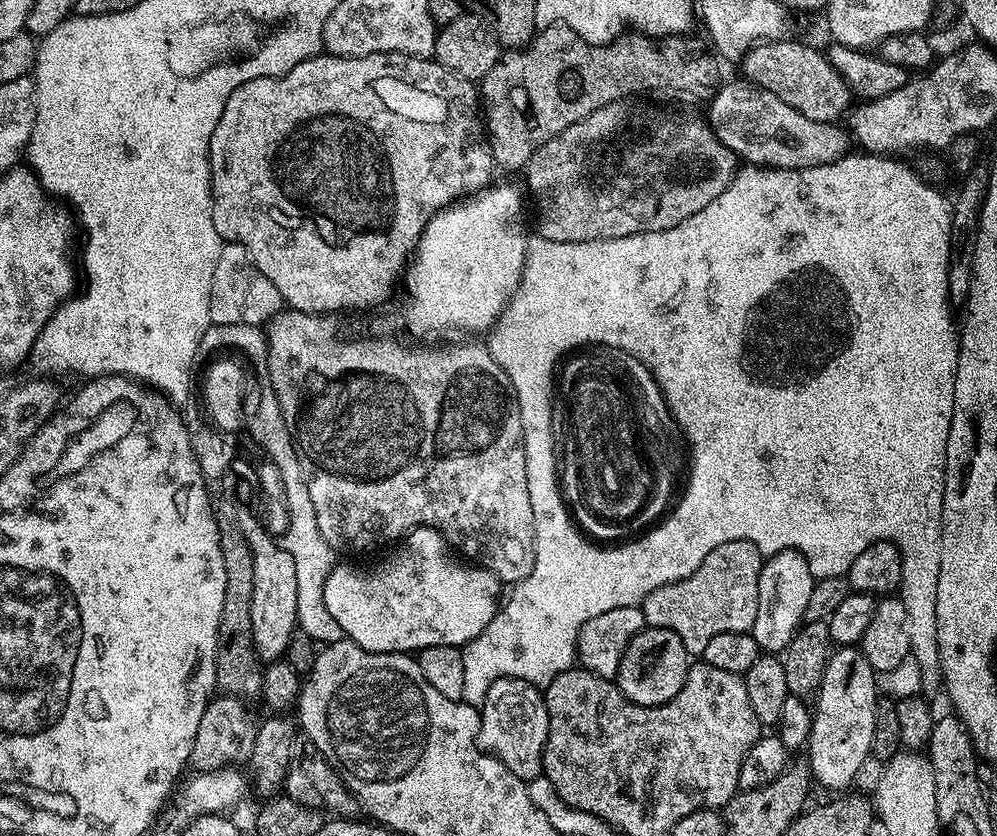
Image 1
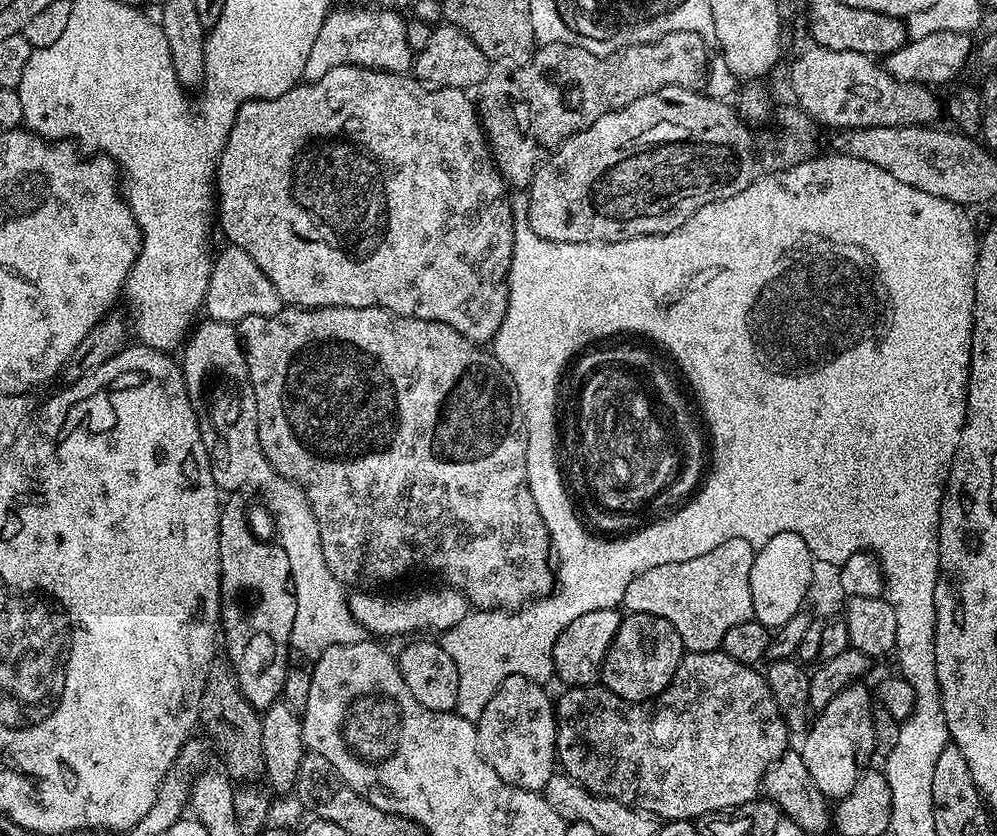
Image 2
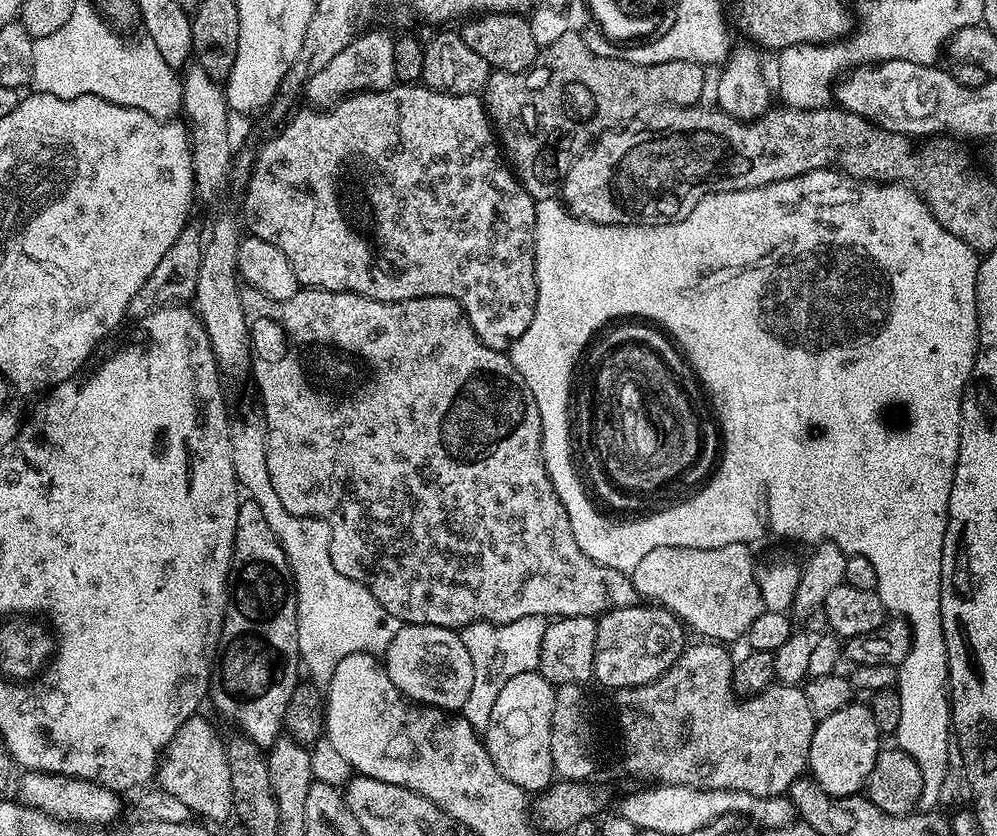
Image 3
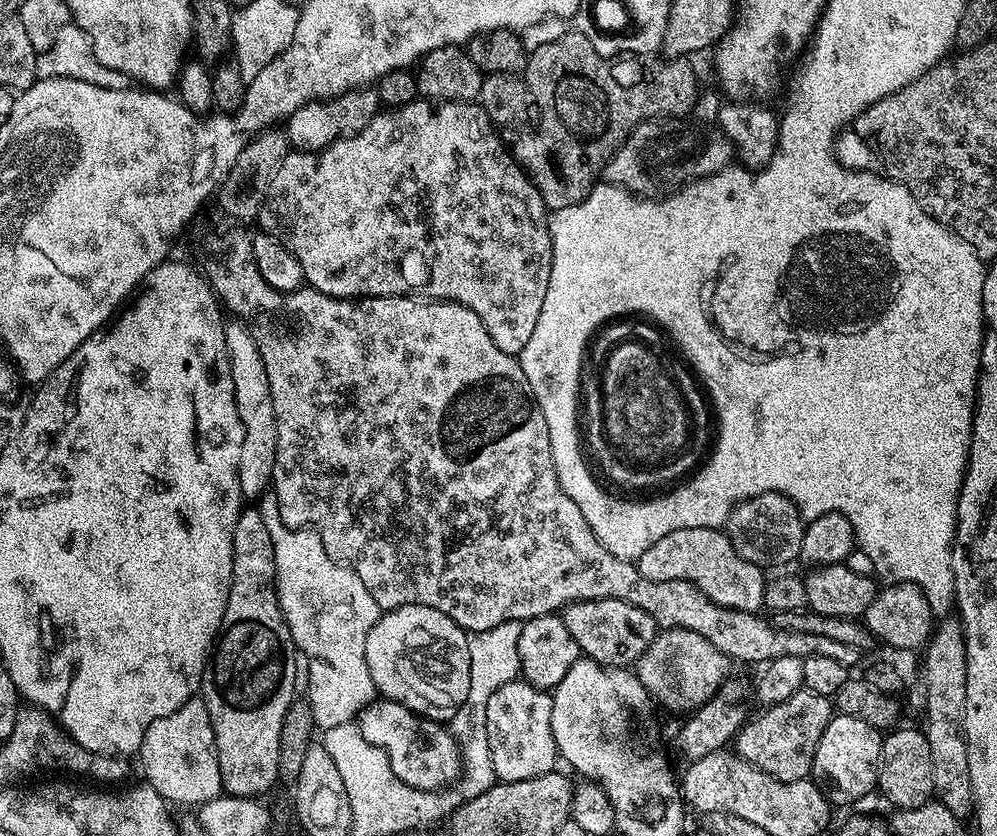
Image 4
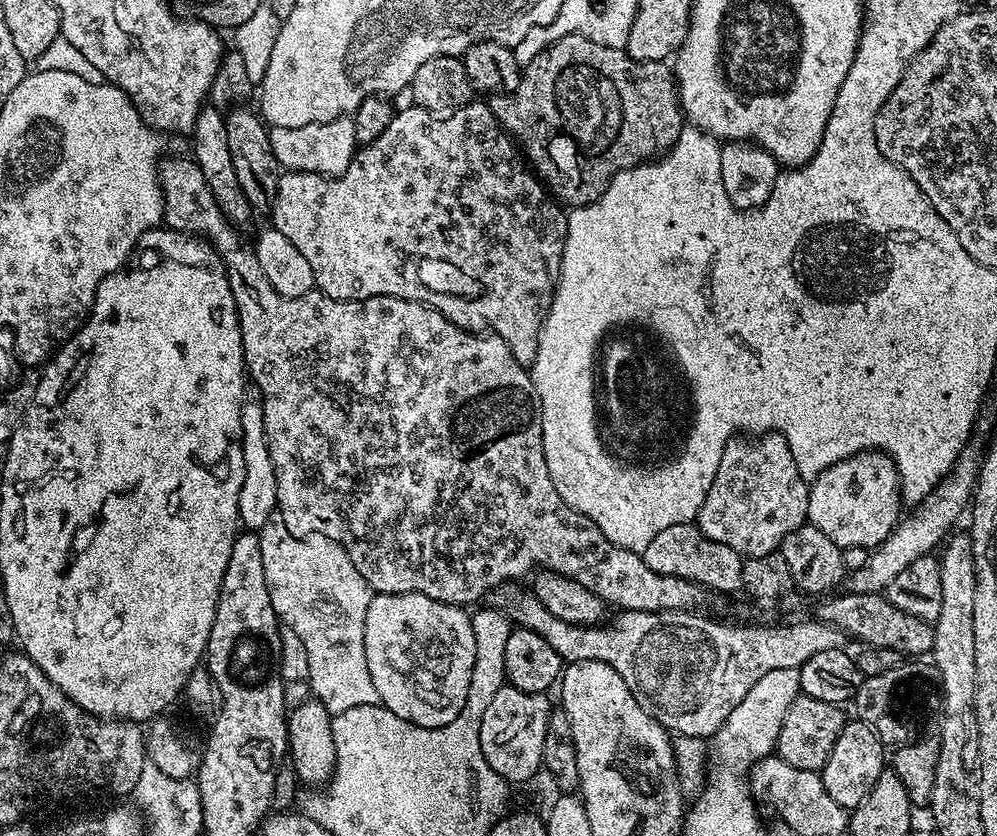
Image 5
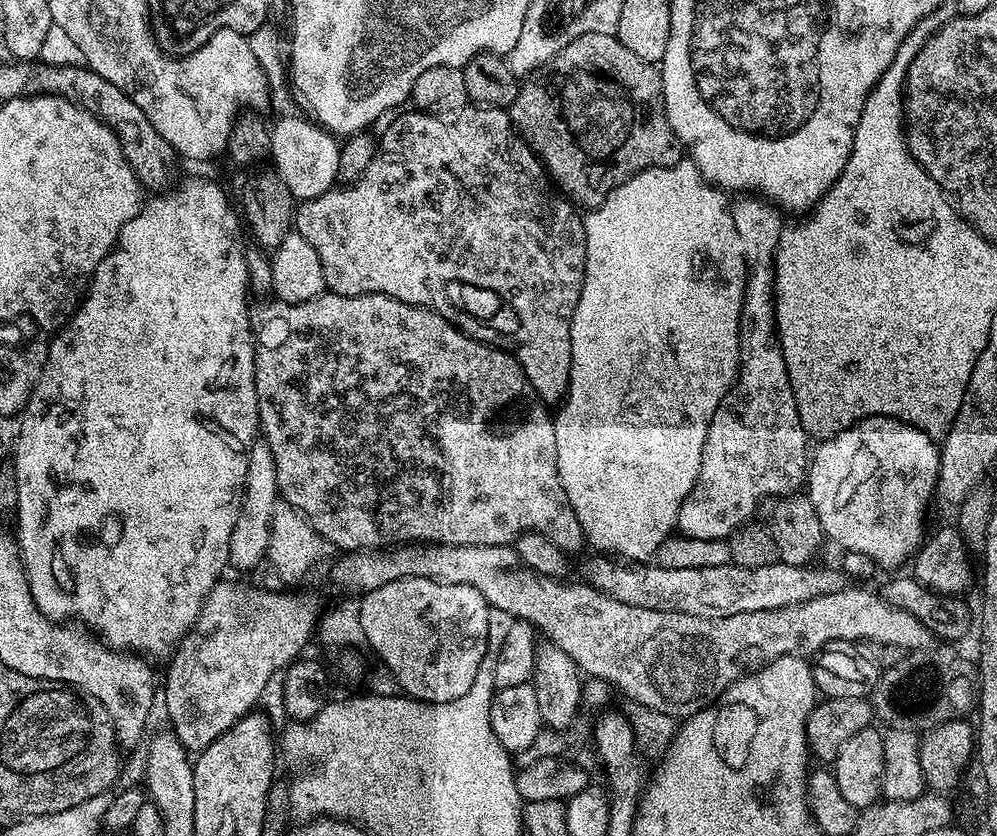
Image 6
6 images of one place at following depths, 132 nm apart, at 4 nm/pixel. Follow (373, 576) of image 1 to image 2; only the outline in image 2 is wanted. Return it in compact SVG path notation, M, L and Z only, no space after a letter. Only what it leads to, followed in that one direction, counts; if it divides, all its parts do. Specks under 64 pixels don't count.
M440 586L437 592L416 592L413 596L375 596L372 593L375 591L372 590L353 592L356 593L348 596L348 605L354 618L364 627L365 633L376 638L404 636L407 632L443 634L447 628L458 626L458 622L462 622L462 618L470 611L469 602L464 594L447 586Z

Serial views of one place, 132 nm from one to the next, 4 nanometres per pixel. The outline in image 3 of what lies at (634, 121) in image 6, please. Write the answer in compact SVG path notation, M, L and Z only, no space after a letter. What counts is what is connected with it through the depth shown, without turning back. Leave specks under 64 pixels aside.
M567 30L561 34L557 41L550 42L549 45L541 47L536 54L536 62L526 72L498 72L493 71L489 75L486 86L482 93L484 102L484 110L488 113L488 119L492 122L492 127L498 137L498 143L502 149L503 155L506 157L507 163L510 165L513 172L516 173L516 179L523 184L524 189L529 192L536 200L547 200L557 195L560 187L560 182L564 175L570 170L570 166L575 162L578 156L583 156L586 149L595 141L596 137L609 131L615 130L628 121L639 116L653 108L661 106L675 106L678 108L691 108L701 103L700 95L704 92L704 74L705 69L694 61L682 61L677 64L675 60L670 62L662 62L664 68L656 68L651 64L638 64L632 58L606 58L594 54L590 50L590 46L586 46L586 42L580 36L580 33L575 30Z

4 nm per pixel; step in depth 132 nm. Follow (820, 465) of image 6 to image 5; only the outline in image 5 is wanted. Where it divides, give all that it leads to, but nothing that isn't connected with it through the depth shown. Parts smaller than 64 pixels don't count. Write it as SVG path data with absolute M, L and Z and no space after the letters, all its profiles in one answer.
M873 450L859 452L842 462L834 463L811 481L807 500L807 521L826 534L841 550L850 546L862 546L871 550L881 544L899 523L900 508L902 509L900 476L897 474L895 460L887 453Z

